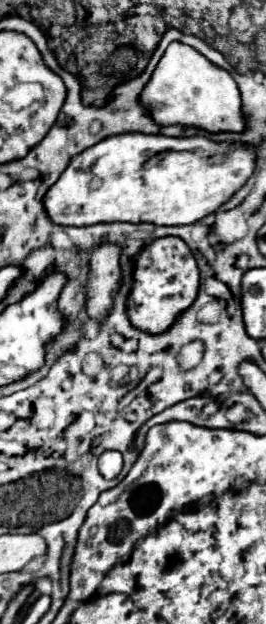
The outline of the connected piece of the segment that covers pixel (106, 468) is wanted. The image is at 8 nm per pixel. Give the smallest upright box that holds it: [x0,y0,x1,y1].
[99,451,123,479]

